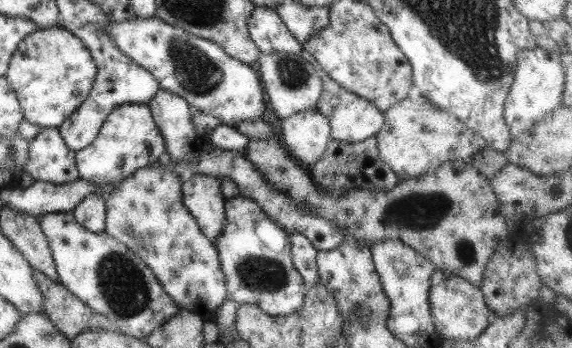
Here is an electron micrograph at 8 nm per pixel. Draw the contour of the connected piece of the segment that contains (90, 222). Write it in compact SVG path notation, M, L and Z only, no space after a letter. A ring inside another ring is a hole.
M96 194L83 197L70 211L69 216L92 233L102 232L105 222L105 200Z

